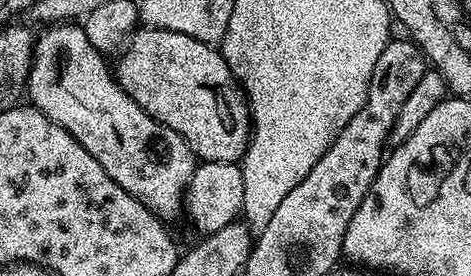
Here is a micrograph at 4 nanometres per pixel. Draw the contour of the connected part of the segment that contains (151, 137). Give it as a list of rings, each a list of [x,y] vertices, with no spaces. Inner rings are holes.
[[[59,23],[49,26],[42,34],[37,34],[34,43],[34,62],[30,64],[29,100],[34,108],[40,110],[48,119],[52,119],[64,131],[68,131],[108,171],[108,175],[124,191],[128,191],[140,203],[162,218],[163,222],[170,223],[177,213],[184,209],[186,188],[194,174],[196,158],[176,131],[164,127],[152,115],[148,115],[139,105],[118,86],[115,74],[106,66],[107,58],[92,47],[85,28],[78,23]]]

